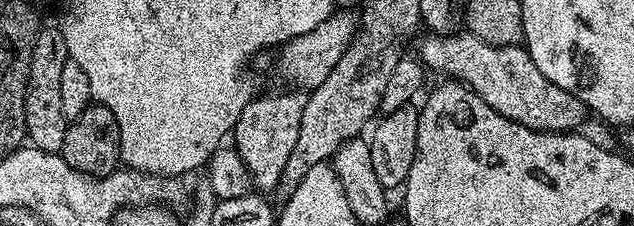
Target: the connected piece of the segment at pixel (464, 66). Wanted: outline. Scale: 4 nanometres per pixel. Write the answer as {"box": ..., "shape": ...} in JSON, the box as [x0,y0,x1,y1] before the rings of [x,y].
{"box":[420,33,588,133],"shape":[[[430,33],[427,36],[422,43],[420,59],[429,70],[431,67],[432,70],[439,71],[442,77],[449,77],[451,80],[469,87],[484,101],[488,101],[488,105],[492,105],[492,109],[496,109],[496,113],[500,113],[528,129],[551,133],[574,133],[581,128],[578,126],[585,121],[586,115],[588,116],[588,109],[584,105],[584,101],[580,101],[580,97],[568,93],[568,89],[560,89],[560,85],[552,85],[552,81],[548,81],[548,77],[544,77],[544,73],[540,73],[540,69],[536,69],[536,61],[532,61],[525,46],[488,45],[484,41],[480,41],[480,37],[469,33]]]}

